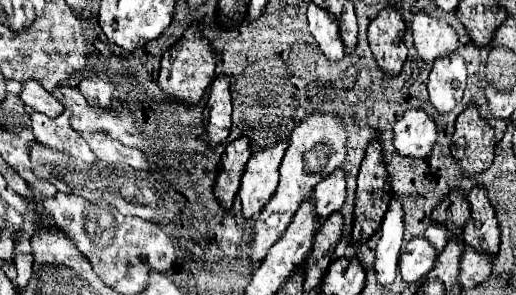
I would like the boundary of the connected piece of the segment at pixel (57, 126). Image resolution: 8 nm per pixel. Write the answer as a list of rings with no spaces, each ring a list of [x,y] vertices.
[[[66,109],[56,119],[50,119],[38,111],[32,111],[30,115],[32,115],[32,131],[34,131],[36,141],[50,145],[54,149],[60,149],[68,155],[74,155],[76,159],[82,159],[86,163],[96,161],[96,155],[86,145],[86,141],[70,127],[70,119],[72,119],[70,109]]]

